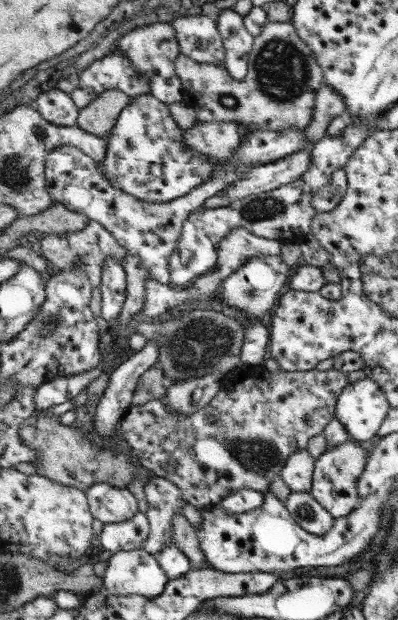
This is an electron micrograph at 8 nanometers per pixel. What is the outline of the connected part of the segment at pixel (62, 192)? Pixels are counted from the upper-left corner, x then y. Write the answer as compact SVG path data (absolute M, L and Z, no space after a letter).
M63 145L48 155L46 163L46 181L56 203L69 206L74 211L85 213L91 220L104 224L127 249L128 254L141 259L152 275L152 280L162 284L171 284L170 258L182 235L184 222L192 213L203 207L206 199L223 193L232 182L243 180L252 167L264 164L237 163L219 167L212 179L188 195L168 203L150 203L114 187L105 177L99 163L79 147Z

